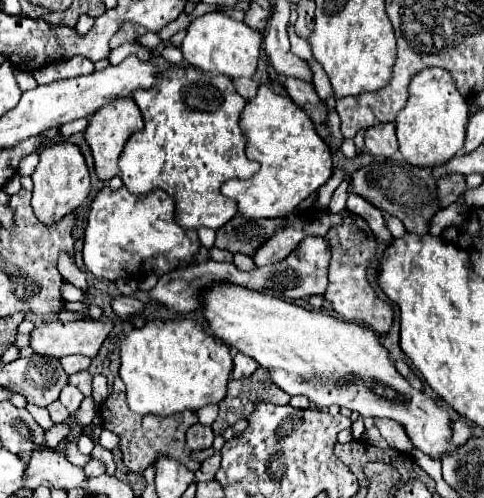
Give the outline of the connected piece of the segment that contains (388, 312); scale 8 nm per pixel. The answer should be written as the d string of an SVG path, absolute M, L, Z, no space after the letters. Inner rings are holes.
M343 211L343 223L335 225L327 231L325 239L331 249L331 265L329 265L329 285L325 291L325 299L333 305L335 313L347 321L355 321L371 327L375 333L387 333L393 323L393 309L389 303L381 301L375 295L375 289L367 281L367 267L377 257L377 241L365 219L355 217L353 213Z

